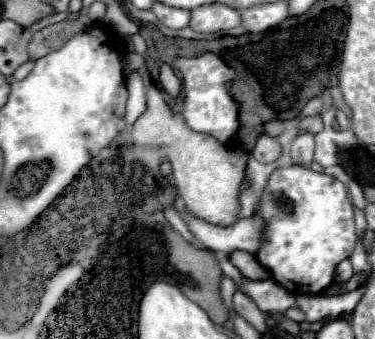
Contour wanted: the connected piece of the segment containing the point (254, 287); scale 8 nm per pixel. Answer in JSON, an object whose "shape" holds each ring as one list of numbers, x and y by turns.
{"shape":[[227,258,221,260,221,270,225,276,233,278,235,284,249,294,255,304,259,306,261,312,267,314,283,314,285,310,295,306,295,296,291,292,287,292,285,288,281,288,281,284,277,284,275,280,263,280,263,282,253,282,249,278,245,278]]}

